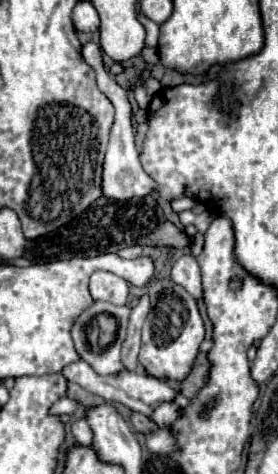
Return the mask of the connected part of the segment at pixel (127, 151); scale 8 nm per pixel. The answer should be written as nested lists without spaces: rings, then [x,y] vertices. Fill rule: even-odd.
[[[90,41],[84,45],[84,59],[88,65],[94,67],[96,71],[96,81],[98,81],[98,88],[114,105],[116,109],[116,119],[114,119],[114,125],[112,125],[112,131],[110,131],[110,143],[108,143],[108,151],[106,151],[106,157],[104,157],[104,163],[102,163],[102,197],[108,197],[108,199],[134,199],[134,197],[146,197],[150,195],[158,183],[146,175],[146,171],[142,169],[142,163],[140,163],[140,153],[134,145],[134,133],[132,133],[132,121],[130,121],[130,103],[128,103],[128,97],[124,93],[124,89],[116,83],[116,81],[106,71],[104,65],[102,65],[102,59],[100,59],[100,47]]]

